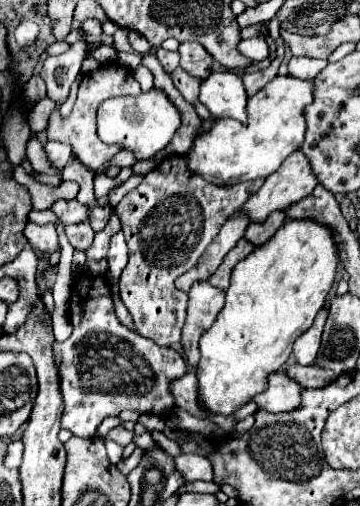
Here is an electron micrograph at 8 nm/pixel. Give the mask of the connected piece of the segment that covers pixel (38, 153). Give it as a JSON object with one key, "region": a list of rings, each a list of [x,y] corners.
{"region":[[[31,137],[31,141],[27,143],[27,159],[31,161],[31,167],[35,173],[43,173],[43,175],[57,175],[57,169],[53,167],[53,163],[47,159],[45,147],[37,137]]]}

